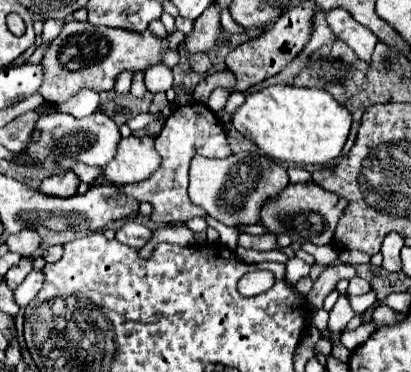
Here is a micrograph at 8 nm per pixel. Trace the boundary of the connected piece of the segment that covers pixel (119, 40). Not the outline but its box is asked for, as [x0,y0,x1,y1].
[38,20,184,104]

